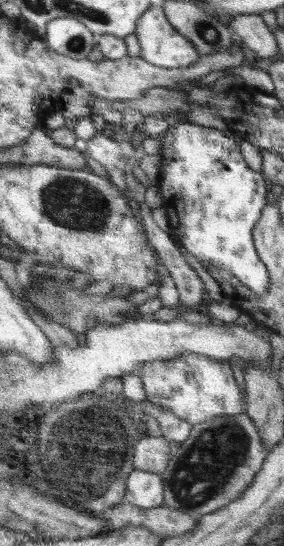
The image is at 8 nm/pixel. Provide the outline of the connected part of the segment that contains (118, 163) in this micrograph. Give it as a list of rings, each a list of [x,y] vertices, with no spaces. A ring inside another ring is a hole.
[[[96,131],[91,139],[86,140],[86,144],[87,150],[84,153],[95,161],[99,161],[105,167],[110,181],[124,189],[126,185],[125,171],[128,170],[129,165],[119,146],[119,141],[111,138],[109,133]]]

